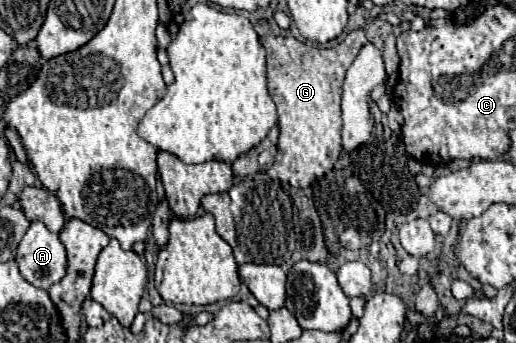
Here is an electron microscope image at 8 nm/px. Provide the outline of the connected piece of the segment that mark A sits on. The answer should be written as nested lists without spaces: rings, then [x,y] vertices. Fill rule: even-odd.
[[[32,222],[24,234],[16,262],[22,276],[36,288],[48,290],[66,276],[66,250],[58,234],[50,232],[42,222]]]

